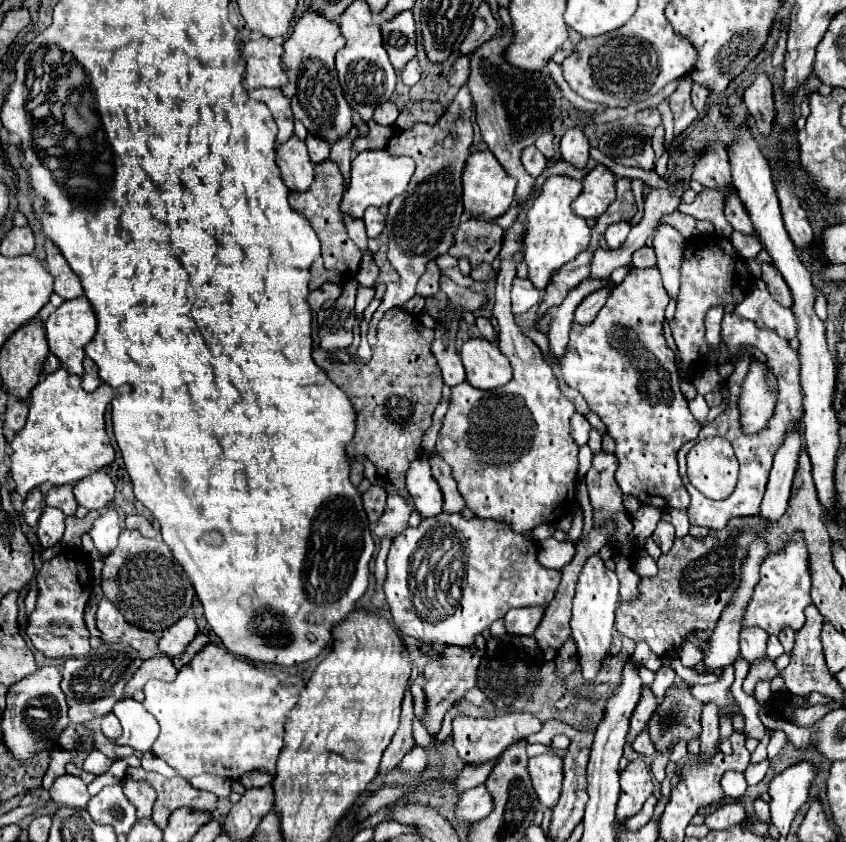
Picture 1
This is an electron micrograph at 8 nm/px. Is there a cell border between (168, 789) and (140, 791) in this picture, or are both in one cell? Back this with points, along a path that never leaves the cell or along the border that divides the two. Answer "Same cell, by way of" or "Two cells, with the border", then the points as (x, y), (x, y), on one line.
Two cells, with the border (126, 778), (133, 779), (134, 781), (149, 782), (155, 789), (157, 799), (155, 800), (150, 818)

